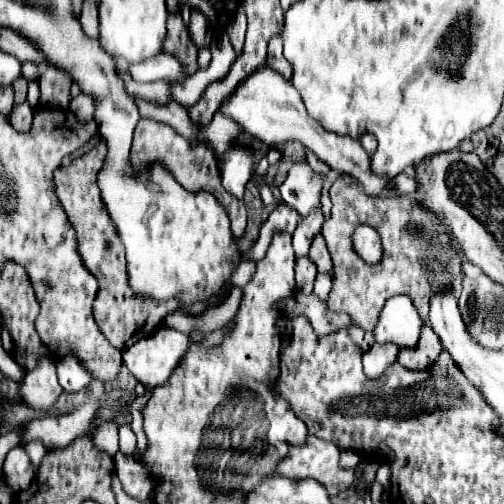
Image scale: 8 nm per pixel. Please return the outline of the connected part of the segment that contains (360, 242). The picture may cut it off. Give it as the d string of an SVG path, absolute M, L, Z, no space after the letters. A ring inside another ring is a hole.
M360 224L356 228L356 232L352 234L352 248L356 254L364 256L364 262L370 266L380 264L380 260L384 256L380 234L372 226L366 226L366 224Z

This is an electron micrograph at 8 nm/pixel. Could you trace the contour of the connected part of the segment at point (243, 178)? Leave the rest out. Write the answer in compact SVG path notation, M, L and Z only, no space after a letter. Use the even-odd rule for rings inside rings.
M236 144L222 156L222 160L224 160L222 184L230 196L236 196L240 200L244 194L246 182L250 180L250 174L252 174L254 152L248 146Z

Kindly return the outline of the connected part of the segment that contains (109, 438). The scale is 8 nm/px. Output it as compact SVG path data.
M102 422L98 428L96 428L96 434L94 434L94 444L108 452L110 456L114 456L118 452L118 428L116 424L112 422Z

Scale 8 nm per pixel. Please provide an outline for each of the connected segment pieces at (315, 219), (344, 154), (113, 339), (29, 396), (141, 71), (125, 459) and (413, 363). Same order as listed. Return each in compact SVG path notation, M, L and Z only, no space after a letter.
M316 208L316 212L312 212L310 216L306 216L306 218L298 224L298 228L296 228L294 236L292 236L292 246L294 246L296 258L308 254L314 236L316 236L316 234L320 232L320 228L322 228L322 222L324 222L322 210Z
M260 66L252 76L248 76L238 86L238 90L228 98L228 102L222 106L220 112L232 116L238 124L242 124L242 128L246 130L243 143L252 147L257 153L255 164L259 164L260 156L265 155L267 146L277 147L284 160L288 157L304 156L307 150L310 150L320 162L328 164L332 170L340 172L342 176L354 178L368 196L376 198L390 194L392 178L378 176L370 170L370 156L364 152L360 142L352 140L350 136L338 136L334 132L324 130L308 114L300 98L300 92L292 86L292 82L282 78L278 72L272 72L268 66Z
M106 148L102 152L86 152L72 160L70 166L62 172L56 172L56 196L62 202L66 216L70 218L70 224L76 230L78 242L80 242L80 256L86 264L86 268L96 276L100 288L98 296L94 300L94 318L100 326L102 334L114 348L130 348L140 336L150 336L160 322L180 308L176 300L152 300L150 296L140 296L138 292L132 292L128 286L128 274L126 274L126 258L124 258L124 246L116 232L116 226L112 224L112 218L108 216L100 188L96 184L96 176L102 170L106 160Z
M42 356L34 370L26 372L26 378L22 382L22 398L40 410L48 410L58 394L62 392L58 378L56 378L56 362L48 356Z
M164 52L144 62L130 64L128 74L132 76L134 82L156 82L156 80L184 82L186 80L184 66L172 54L164 54Z
M116 454L116 472L122 482L122 488L128 496L134 500L146 502L152 498L152 480L148 476L148 470L136 462L132 456Z
M424 328L418 346L414 350L402 348L398 354L398 362L410 370L426 370L438 358L440 350L442 346L438 336L430 328Z

